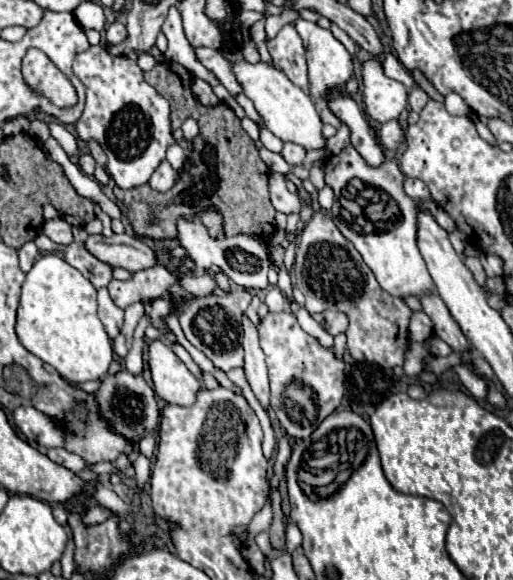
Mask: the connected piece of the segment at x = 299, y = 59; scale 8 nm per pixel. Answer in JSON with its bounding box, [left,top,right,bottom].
[267,25,309,91]

